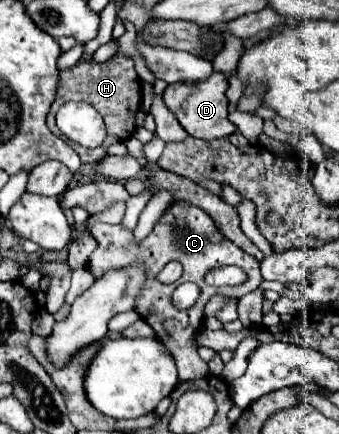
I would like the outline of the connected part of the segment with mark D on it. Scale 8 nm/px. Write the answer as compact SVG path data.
M213 72L211 78L207 78L205 82L169 84L163 92L163 102L177 116L179 124L189 132L189 136L201 140L217 140L237 132L235 124L231 124L227 118L227 98L225 98L227 86L229 86L227 78L219 72Z

